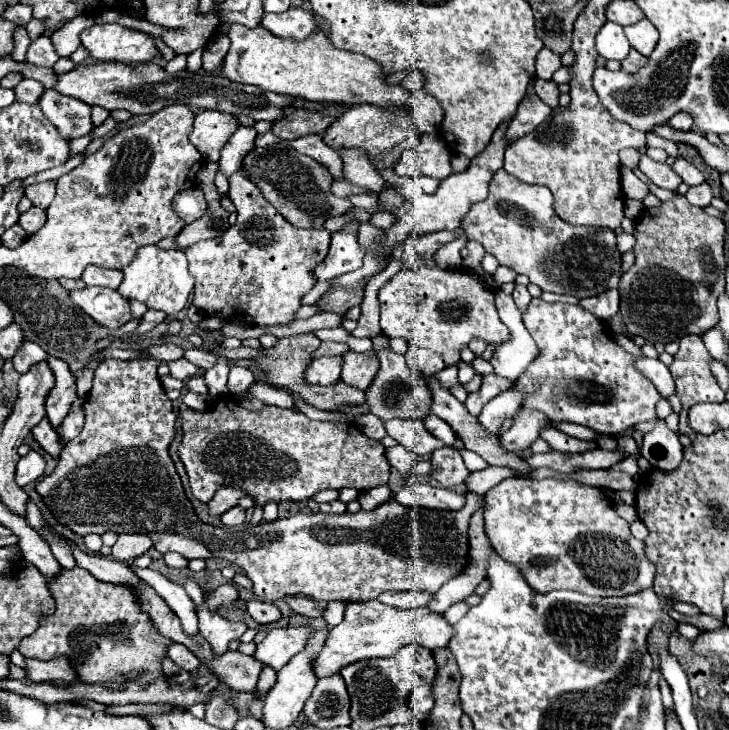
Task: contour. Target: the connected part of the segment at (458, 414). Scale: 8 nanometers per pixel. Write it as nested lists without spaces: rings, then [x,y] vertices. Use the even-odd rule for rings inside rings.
[[[428,376],[428,382],[430,382],[430,388],[432,388],[432,398],[434,398],[434,400],[432,400],[432,412],[434,412],[436,416],[440,416],[442,420],[446,420],[446,422],[454,428],[456,436],[460,436],[460,440],[464,442],[464,446],[466,446],[468,450],[480,454],[480,456],[482,456],[488,464],[492,464],[492,466],[508,466],[508,468],[514,468],[516,472],[520,472],[520,474],[524,474],[524,476],[532,470],[520,456],[516,456],[516,454],[504,450],[504,448],[500,446],[498,436],[488,434],[486,428],[480,426],[478,418],[472,416],[472,414],[466,410],[466,406],[464,406],[462,402],[458,402],[448,390],[444,390],[436,378],[430,378],[430,376]]]

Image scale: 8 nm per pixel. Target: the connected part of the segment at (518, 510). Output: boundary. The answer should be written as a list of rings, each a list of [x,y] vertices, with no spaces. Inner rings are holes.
[[[508,478],[488,490],[484,500],[486,536],[504,560],[522,570],[526,582],[536,592],[574,590],[588,596],[628,596],[650,588],[654,582],[656,566],[644,556],[644,542],[632,536],[630,524],[618,516],[614,502],[604,498],[598,486],[588,486],[572,478]]]

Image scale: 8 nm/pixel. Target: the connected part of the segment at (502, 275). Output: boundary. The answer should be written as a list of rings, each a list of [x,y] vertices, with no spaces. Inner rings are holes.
[[[498,266],[498,270],[494,272],[492,278],[494,278],[496,286],[502,286],[506,282],[514,282],[516,280],[516,272],[512,272],[512,268],[508,268],[508,266]]]

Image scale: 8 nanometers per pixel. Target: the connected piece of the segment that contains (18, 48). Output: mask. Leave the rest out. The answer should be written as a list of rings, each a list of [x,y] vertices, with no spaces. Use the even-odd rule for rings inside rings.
[[[16,26],[16,28],[14,28],[14,40],[16,40],[16,44],[14,44],[14,50],[12,50],[10,56],[12,56],[16,62],[26,62],[25,56],[31,40],[24,26]]]

